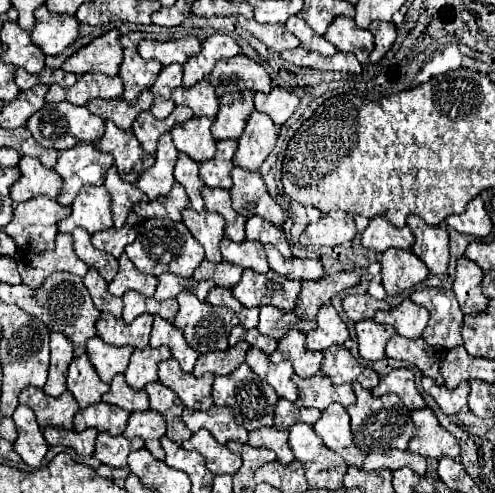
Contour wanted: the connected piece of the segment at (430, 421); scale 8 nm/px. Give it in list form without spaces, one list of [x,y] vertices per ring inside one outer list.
[[[429,408],[411,412],[411,418],[415,422],[415,434],[407,446],[409,452],[431,458],[439,458],[439,456],[459,458],[461,448],[457,438],[439,426],[435,414]]]

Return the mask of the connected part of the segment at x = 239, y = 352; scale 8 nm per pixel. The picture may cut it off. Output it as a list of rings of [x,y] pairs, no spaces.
[[[239,340],[235,346],[227,348],[227,350],[217,350],[217,352],[207,352],[207,354],[201,354],[197,364],[195,364],[195,370],[193,374],[195,376],[203,376],[205,372],[211,372],[211,374],[225,374],[225,372],[235,372],[243,362],[245,362],[245,352],[247,352],[249,344]]]

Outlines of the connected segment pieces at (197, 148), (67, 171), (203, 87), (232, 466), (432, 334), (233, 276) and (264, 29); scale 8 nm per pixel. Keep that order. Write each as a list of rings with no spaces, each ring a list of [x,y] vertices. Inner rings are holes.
[[[191,118],[183,124],[175,124],[171,136],[177,150],[191,156],[195,162],[209,160],[215,154],[213,136],[209,132],[211,124],[213,118]]]
[[[89,142],[75,144],[75,148],[69,150],[61,150],[55,164],[55,172],[63,178],[63,188],[57,196],[57,202],[63,206],[71,206],[81,186],[85,186],[87,182],[101,186],[103,176],[111,168],[111,164],[113,156],[95,150]]]
[[[201,80],[199,84],[191,86],[191,88],[175,88],[171,92],[171,98],[175,104],[181,106],[189,106],[193,110],[195,116],[215,116],[217,108],[219,108],[219,98],[215,96],[211,84],[207,84],[207,80]]]
[[[207,430],[195,432],[189,440],[181,444],[185,450],[195,450],[207,460],[207,468],[213,474],[235,474],[239,470],[239,456],[233,454],[227,446],[219,444]]]
[[[421,288],[411,294],[411,300],[429,310],[429,324],[423,332],[423,340],[429,346],[451,350],[461,346],[463,340],[459,336],[459,324],[463,320],[463,312],[455,300],[451,290],[441,288]]]
[[[219,262],[211,263],[211,266],[207,268],[207,279],[213,280],[217,286],[223,286],[223,288],[233,288],[239,280],[241,280],[241,272],[243,268],[237,266],[237,264],[231,264],[231,262]]]
[[[237,16],[237,24],[245,30],[249,30],[255,38],[259,38],[267,48],[271,48],[275,52],[283,52],[283,50],[299,46],[299,40],[291,32],[287,32],[285,26],[259,24],[255,20],[245,20],[243,16]]]

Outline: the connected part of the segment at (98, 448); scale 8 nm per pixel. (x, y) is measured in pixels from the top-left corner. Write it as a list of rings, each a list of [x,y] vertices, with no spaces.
[[[101,432],[95,440],[95,458],[111,468],[125,468],[127,456],[139,448],[143,448],[143,440],[139,438],[127,440],[123,436],[109,436],[107,432]]]

